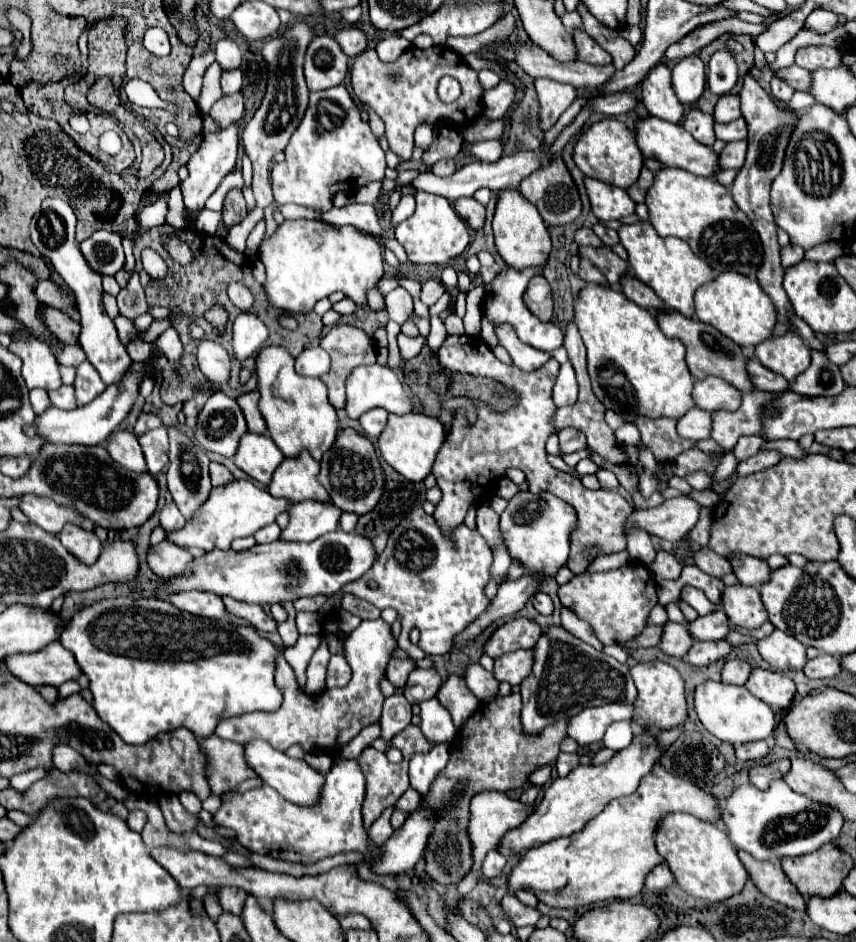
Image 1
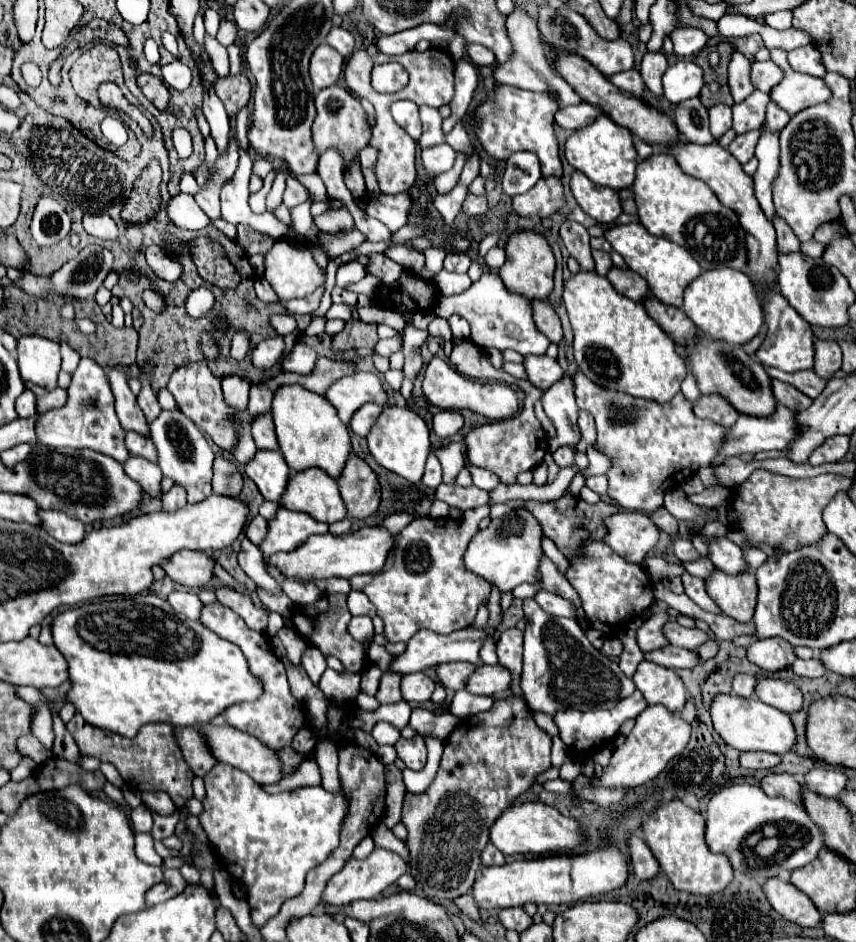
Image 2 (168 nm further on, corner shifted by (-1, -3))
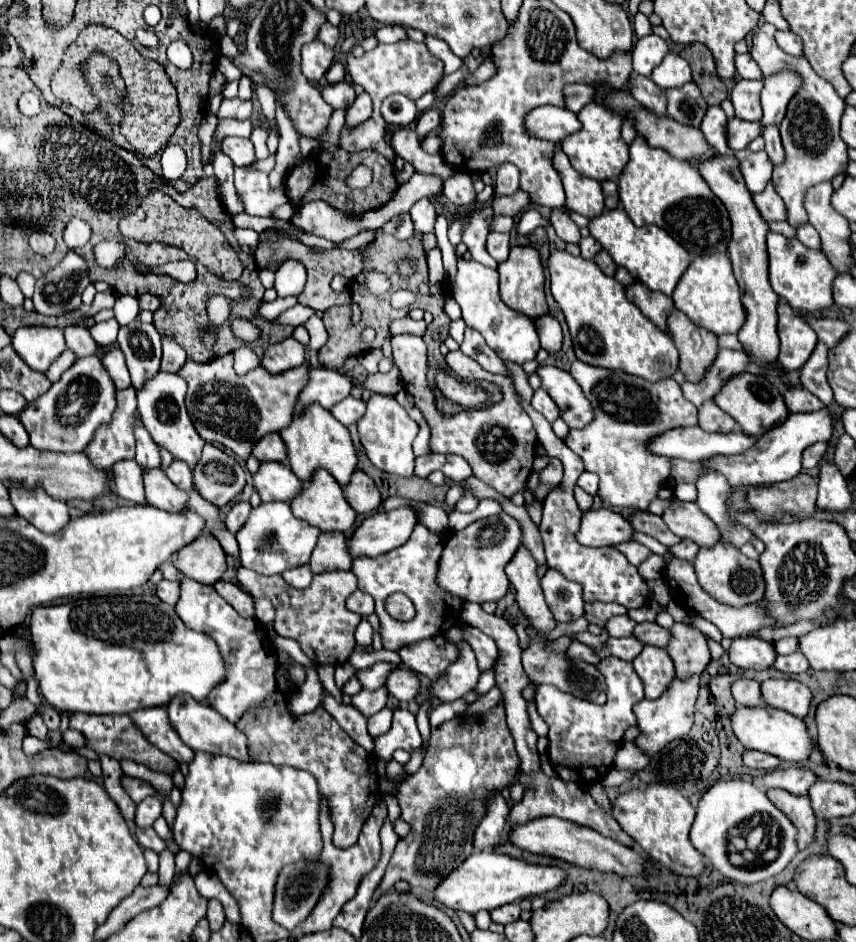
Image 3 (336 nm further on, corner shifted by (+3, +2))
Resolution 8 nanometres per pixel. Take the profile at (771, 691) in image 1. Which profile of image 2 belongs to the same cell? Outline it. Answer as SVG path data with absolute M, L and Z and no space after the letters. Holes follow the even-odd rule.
M760 679L754 689L754 695L766 705L772 705L784 713L792 713L802 707L800 689L794 683L782 679Z

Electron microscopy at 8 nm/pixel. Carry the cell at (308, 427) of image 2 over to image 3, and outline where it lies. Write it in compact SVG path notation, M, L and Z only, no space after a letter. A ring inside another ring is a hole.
M310 406L304 416L292 418L292 424L280 432L288 446L288 464L292 472L302 480L310 482L314 472L318 468L328 470L340 486L346 486L350 482L350 476L358 468L358 456L350 438L350 432L344 424L340 424L330 410L324 410L322 406Z

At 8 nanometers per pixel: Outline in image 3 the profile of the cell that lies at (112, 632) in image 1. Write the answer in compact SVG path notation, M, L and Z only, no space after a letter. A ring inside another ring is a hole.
M90 596L60 606L38 606L32 610L28 626L36 650L32 666L42 686L42 696L60 712L128 714L138 708L166 706L168 698L180 692L188 692L202 702L208 690L224 680L224 664L216 642L206 634L188 630L176 610L156 596Z

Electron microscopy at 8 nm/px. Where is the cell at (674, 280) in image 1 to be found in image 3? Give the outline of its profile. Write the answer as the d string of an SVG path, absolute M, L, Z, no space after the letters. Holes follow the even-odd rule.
M614 208L614 210L604 210L600 216L592 218L590 224L590 234L602 244L602 248L614 258L618 266L624 266L634 280L646 284L650 290L658 290L666 296L670 296L684 274L684 270L690 264L690 254L672 238L666 234L666 230L658 226L634 226L632 220L624 210Z

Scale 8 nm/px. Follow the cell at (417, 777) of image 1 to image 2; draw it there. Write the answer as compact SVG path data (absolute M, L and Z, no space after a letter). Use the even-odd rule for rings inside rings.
M420 735L414 737L414 739L402 739L400 737L394 747L396 747L398 757L406 763L408 769L412 769L412 771L424 769L424 765L426 765L426 747L424 747L424 741L422 741Z

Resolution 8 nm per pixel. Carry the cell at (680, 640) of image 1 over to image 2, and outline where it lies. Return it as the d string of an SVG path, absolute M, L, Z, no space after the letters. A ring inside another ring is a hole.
M656 601L652 605L652 615L648 617L648 621L638 629L638 643L640 643L640 649L644 653L648 651L656 651L656 649L662 649L668 643L662 627L664 623L668 621L668 603L664 601Z

